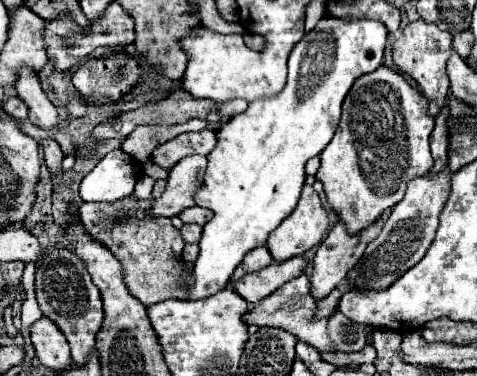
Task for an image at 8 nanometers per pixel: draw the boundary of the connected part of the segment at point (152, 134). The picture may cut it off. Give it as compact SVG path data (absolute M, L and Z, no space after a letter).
M190 119L190 121L184 123L184 125L166 125L166 127L164 127L164 125L140 125L140 127L136 127L136 129L124 139L124 143L122 143L120 149L122 149L126 155L134 157L136 161L144 163L144 161L150 159L152 151L154 151L158 145L174 139L174 137L180 135L180 133L202 131L206 125L208 125L208 121L204 121L204 119Z

